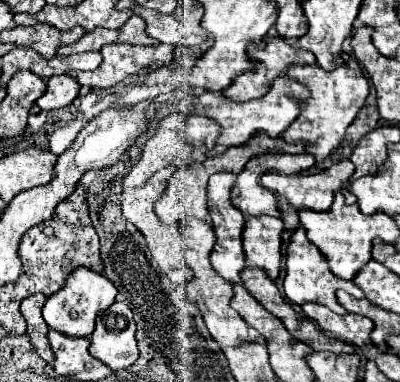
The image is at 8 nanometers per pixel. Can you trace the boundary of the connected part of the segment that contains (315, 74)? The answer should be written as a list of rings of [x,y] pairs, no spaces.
[[[290,66],[286,72],[290,78],[296,78],[298,82],[304,82],[310,90],[308,104],[304,104],[304,110],[296,122],[282,134],[286,142],[306,142],[306,152],[314,154],[318,162],[322,162],[326,156],[330,156],[332,150],[338,148],[340,140],[344,138],[346,128],[356,118],[358,110],[364,106],[368,98],[368,80],[364,78],[360,66],[338,66],[332,72],[326,72],[320,66]]]

